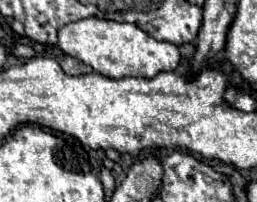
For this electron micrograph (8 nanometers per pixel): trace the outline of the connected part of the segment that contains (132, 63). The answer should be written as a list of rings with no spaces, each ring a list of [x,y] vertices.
[[[96,17],[64,25],[58,31],[58,47],[66,55],[90,65],[96,73],[112,79],[120,79],[120,77],[152,79],[158,73],[174,71],[180,65],[180,49],[176,45],[166,41],[156,41],[136,25],[96,19]]]

